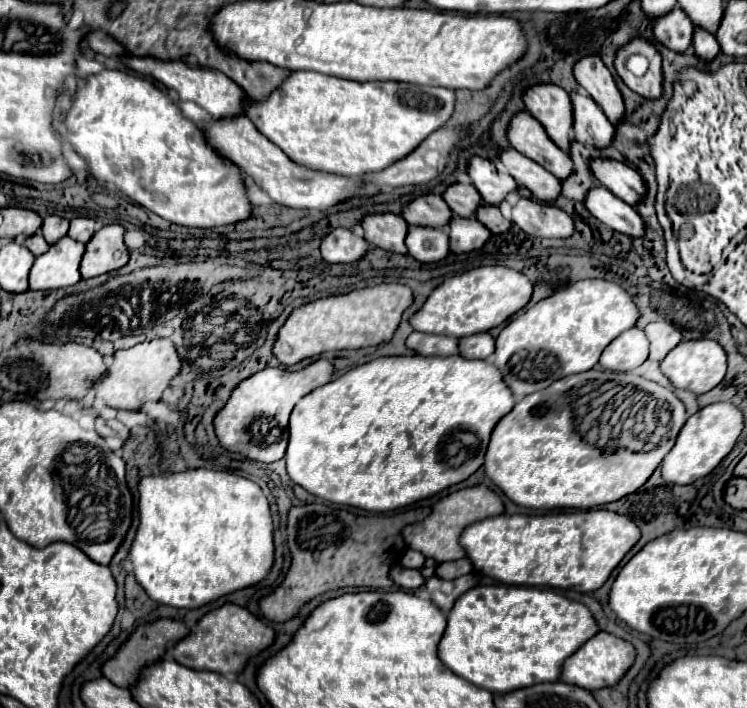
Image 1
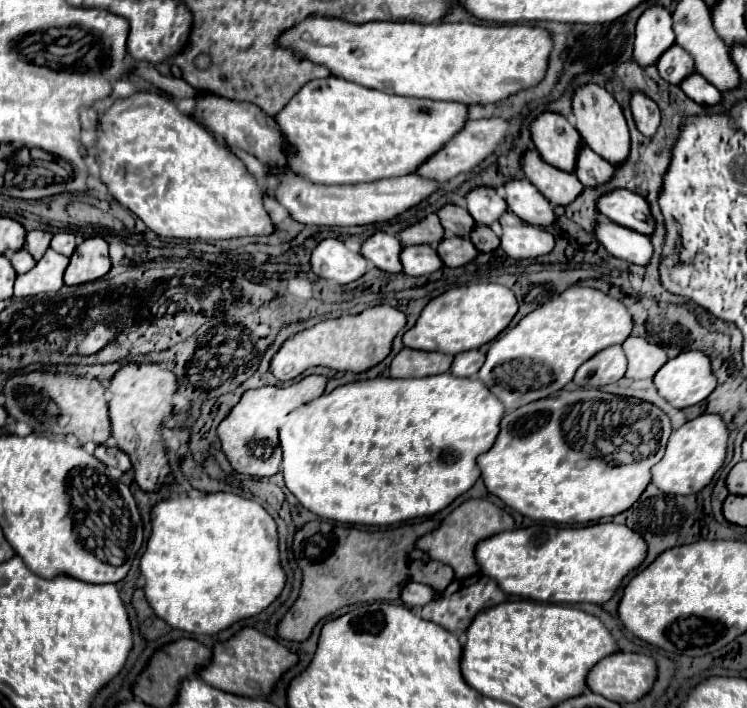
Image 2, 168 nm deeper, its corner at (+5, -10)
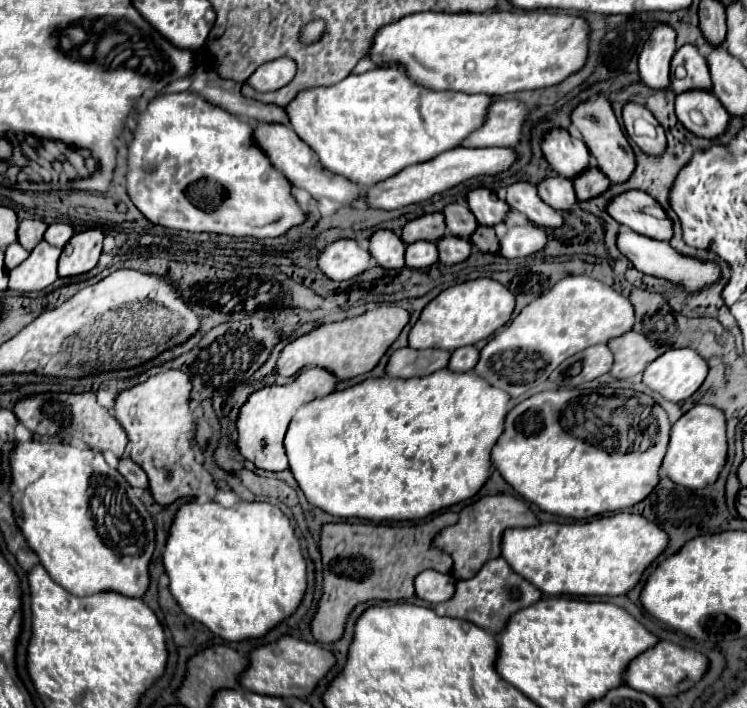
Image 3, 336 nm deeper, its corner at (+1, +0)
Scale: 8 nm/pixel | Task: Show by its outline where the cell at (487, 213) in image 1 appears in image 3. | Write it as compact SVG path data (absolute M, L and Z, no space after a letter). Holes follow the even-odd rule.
M477 227L475 233L469 237L473 245L477 245L481 251L489 251L489 253L497 253L499 251L499 239L495 235L493 227Z

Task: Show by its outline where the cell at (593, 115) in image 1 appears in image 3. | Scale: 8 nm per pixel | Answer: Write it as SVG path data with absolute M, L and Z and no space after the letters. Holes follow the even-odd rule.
M589 167L583 173L579 173L577 177L573 177L573 185L575 185L577 199L585 201L585 199L593 199L593 197L601 195L603 191L607 191L611 181L599 167Z

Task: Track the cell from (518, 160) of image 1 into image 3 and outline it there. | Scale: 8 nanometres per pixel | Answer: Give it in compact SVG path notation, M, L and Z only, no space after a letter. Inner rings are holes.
M517 181L517 183L509 185L505 201L509 203L509 207L523 213L535 225L553 227L553 229L563 225L563 217L539 197L537 185L529 183L529 181Z

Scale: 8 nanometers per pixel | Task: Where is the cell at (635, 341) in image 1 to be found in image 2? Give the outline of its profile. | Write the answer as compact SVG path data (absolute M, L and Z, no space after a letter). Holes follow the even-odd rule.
M621 345L599 351L589 361L585 361L573 375L573 385L577 387L603 387L619 381L625 375L627 359Z

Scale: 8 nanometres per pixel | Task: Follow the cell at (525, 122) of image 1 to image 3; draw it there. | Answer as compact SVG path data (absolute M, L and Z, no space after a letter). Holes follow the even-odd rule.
M553 175L549 179L543 179L539 185L539 197L551 205L553 209L559 209L559 211L567 211L567 209L573 209L575 203L577 203L577 197L575 197L575 189L573 189L573 181L567 179L567 177L561 177L561 175Z

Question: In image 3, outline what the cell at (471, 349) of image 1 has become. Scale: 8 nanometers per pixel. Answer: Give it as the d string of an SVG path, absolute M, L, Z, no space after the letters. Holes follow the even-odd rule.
M475 345L469 347L459 347L451 353L449 369L453 371L471 371L479 361L479 349Z

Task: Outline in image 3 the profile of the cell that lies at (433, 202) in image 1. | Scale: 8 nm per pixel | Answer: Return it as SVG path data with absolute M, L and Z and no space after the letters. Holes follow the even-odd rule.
M427 213L423 217L417 217L409 221L403 227L403 243L413 243L413 241L439 241L445 235L445 217L443 213Z

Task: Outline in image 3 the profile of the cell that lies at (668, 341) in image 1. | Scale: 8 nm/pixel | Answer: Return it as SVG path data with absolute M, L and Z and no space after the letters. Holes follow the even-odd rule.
M627 331L625 335L611 339L607 345L615 355L611 375L619 379L643 373L645 367L661 355L659 347L637 331Z

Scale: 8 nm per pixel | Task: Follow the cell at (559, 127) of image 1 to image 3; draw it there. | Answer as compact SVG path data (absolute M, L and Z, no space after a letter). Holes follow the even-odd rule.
M553 127L545 133L543 155L559 175L569 179L575 177L575 173L581 173L581 169L587 169L591 163L587 145L563 127Z

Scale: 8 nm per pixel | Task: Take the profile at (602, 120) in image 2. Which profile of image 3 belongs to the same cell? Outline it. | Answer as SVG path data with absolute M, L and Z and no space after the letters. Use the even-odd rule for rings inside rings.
M597 95L595 99L587 99L587 101L579 103L571 113L571 121L579 129L591 155L595 157L597 167L603 169L603 173L611 179L611 183L621 183L621 181L625 181L625 177L631 177L631 173L635 169L635 155L633 155L633 149L629 145L629 137L625 135L625 129L621 127L619 119L613 111L613 103L605 95ZM589 115L599 117L601 123L589 121L587 119Z

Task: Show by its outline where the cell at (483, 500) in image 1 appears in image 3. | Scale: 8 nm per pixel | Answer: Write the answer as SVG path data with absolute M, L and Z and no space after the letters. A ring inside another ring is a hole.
M485 495L475 503L463 507L459 511L459 521L455 525L445 527L433 539L433 547L443 549L453 557L453 577L455 579L469 579L485 565L485 561L495 559L501 549L501 535L509 527L533 527L537 525L537 517L533 511L521 501L511 495Z

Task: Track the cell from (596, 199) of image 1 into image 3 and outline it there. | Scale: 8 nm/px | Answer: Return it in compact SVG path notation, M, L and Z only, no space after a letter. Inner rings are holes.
M623 229L617 235L617 247L631 261L631 265L635 269L639 269L639 271L643 271L647 275L669 279L671 283L679 283L679 285L683 285L689 291L699 291L699 289L703 289L705 285L713 283L719 277L719 267L715 263L703 263L703 261L697 261L697 259L683 257L675 249L671 249L669 243L639 235L639 233L629 231L629 229Z

